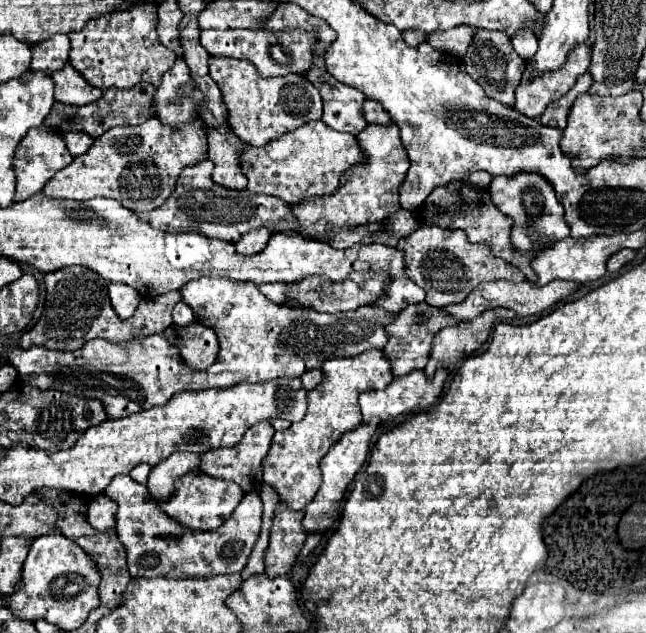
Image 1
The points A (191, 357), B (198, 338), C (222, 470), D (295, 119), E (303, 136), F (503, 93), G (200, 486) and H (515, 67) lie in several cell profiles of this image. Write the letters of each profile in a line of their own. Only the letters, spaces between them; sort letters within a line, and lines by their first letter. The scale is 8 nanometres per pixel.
A B
C
D
E
F H
G

